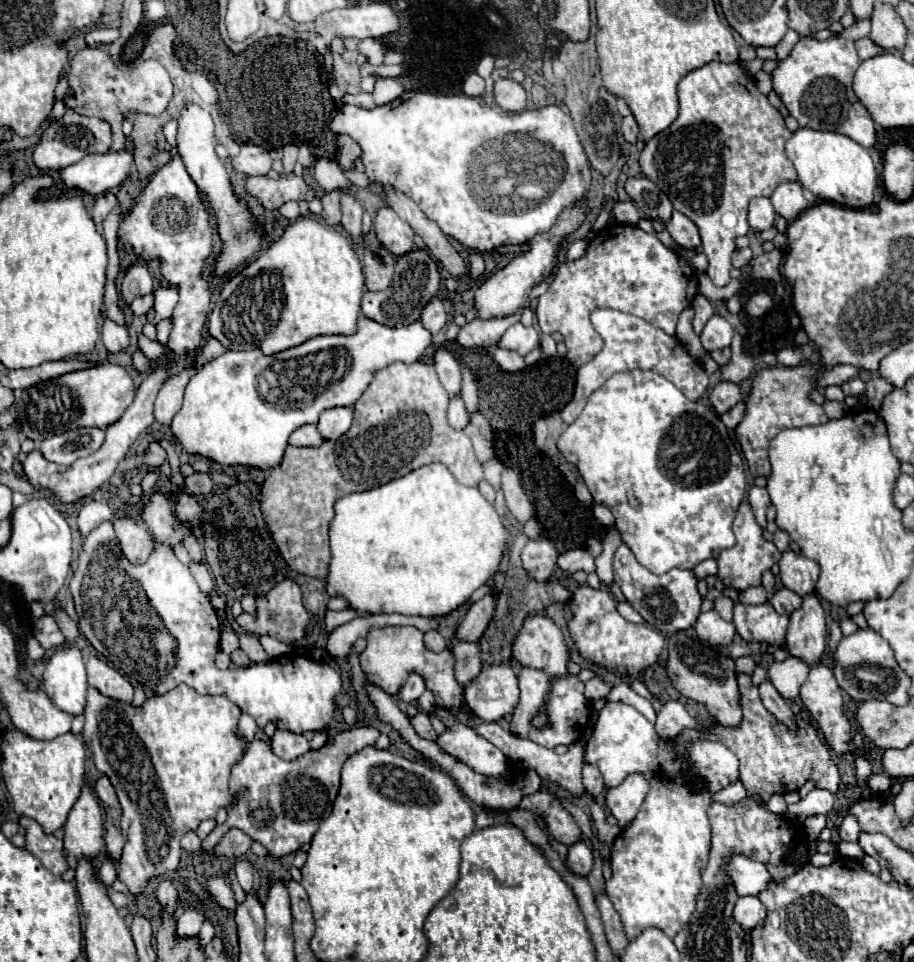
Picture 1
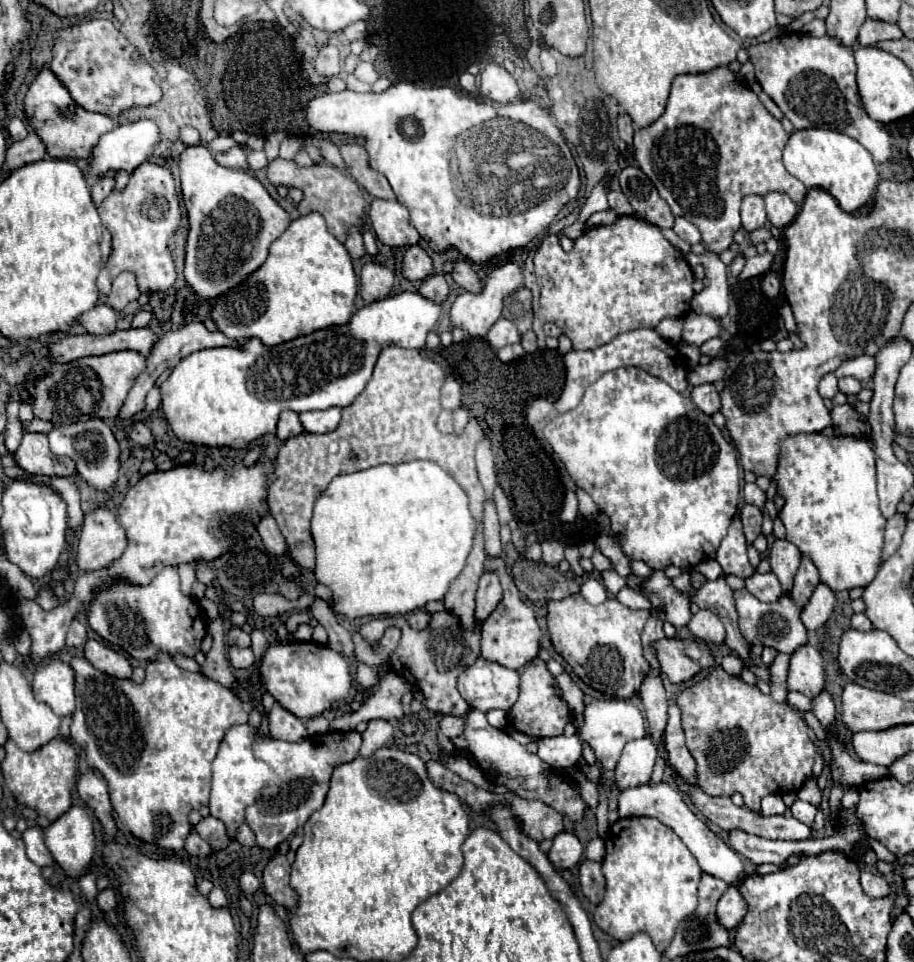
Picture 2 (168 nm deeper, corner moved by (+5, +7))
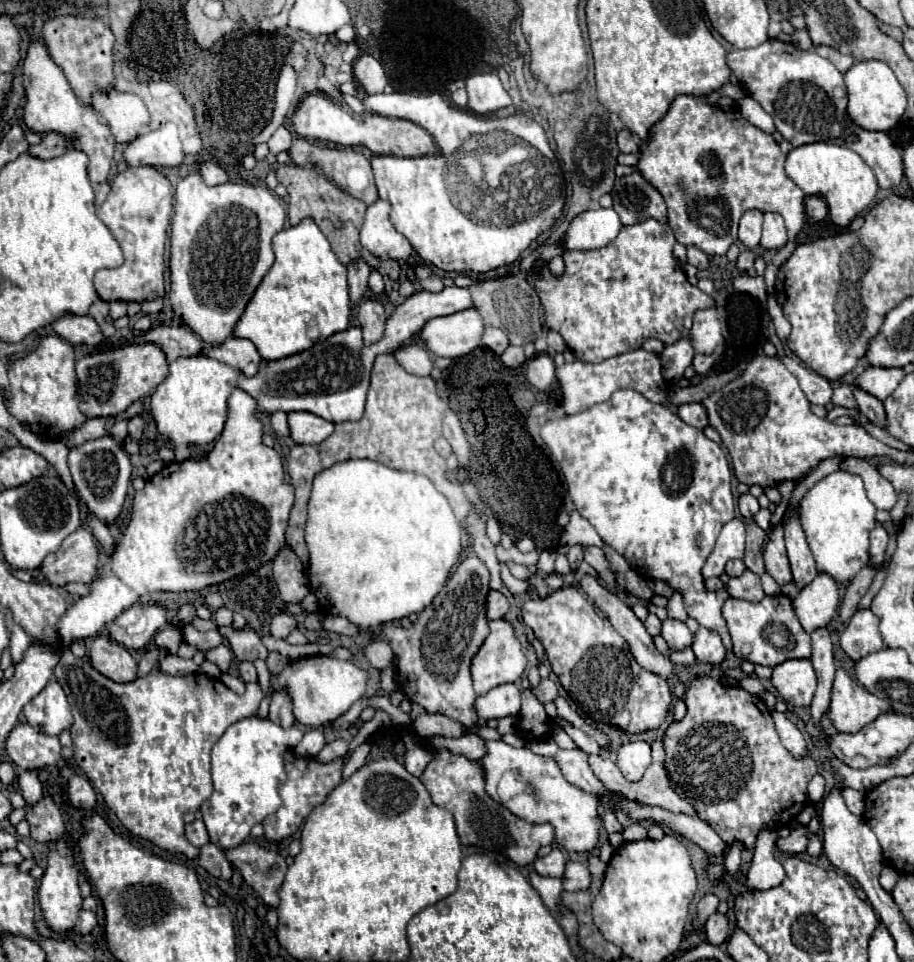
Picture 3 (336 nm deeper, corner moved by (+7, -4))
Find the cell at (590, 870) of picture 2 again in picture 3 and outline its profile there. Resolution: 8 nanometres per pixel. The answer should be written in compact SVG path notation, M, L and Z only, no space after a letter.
M567 862L565 876L563 876L563 888L569 892L587 890L591 886L591 874L585 864L579 862Z

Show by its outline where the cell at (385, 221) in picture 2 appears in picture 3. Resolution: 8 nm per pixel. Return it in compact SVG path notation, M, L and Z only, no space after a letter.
M377 200L375 204L367 206L365 222L361 228L361 244L377 258L391 258L391 260L407 260L413 252L411 244L405 236L401 236L389 220L391 204L385 200Z

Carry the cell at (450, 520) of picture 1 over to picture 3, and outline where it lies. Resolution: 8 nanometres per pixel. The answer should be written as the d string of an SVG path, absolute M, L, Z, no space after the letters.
M373 460L339 462L315 476L307 512L305 540L311 556L307 568L309 586L313 586L313 594L319 598L325 614L343 616L361 630L375 630L385 622L423 612L461 562L463 528L449 500L427 476L417 472L393 470Z

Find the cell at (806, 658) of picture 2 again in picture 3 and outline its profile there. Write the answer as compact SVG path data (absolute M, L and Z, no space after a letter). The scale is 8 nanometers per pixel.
M787 660L773 668L773 686L791 706L809 706L815 694L815 670L811 660Z

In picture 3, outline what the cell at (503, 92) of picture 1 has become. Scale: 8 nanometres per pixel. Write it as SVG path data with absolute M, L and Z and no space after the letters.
M497 72L475 74L467 78L467 92L469 92L469 108L477 114L497 112L501 108L511 106L511 96L503 88Z

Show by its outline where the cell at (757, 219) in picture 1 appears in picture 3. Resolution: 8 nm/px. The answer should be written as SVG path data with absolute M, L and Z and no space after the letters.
M747 210L741 216L739 222L739 240L747 248L757 248L761 240L761 222L763 222L763 212L759 210Z

